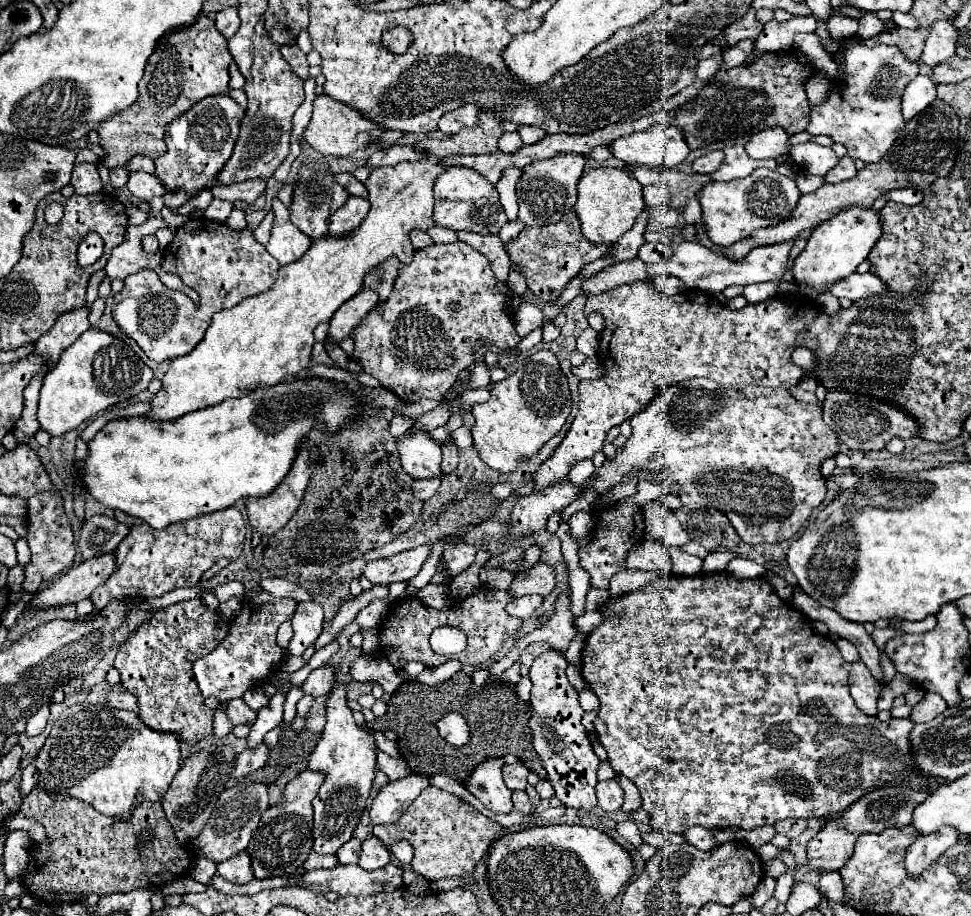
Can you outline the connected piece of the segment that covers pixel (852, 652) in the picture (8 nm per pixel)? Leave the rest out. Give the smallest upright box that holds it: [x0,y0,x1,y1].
[834,638,860,662]

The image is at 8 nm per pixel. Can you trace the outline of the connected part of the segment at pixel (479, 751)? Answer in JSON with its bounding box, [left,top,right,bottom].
[372,672,540,782]

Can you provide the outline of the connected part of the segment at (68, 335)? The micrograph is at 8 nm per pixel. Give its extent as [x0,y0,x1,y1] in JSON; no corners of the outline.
[34,308,88,368]

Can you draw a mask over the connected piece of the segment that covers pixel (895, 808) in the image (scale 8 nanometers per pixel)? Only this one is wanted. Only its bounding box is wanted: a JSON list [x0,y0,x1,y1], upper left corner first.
[806,786,930,872]

